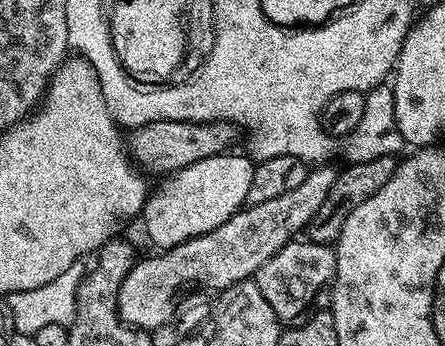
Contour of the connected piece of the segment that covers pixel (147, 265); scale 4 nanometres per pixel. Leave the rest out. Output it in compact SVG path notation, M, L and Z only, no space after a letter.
M333 166L314 167L296 190L280 198L271 198L271 202L249 204L227 218L223 226L215 226L215 230L207 234L166 247L158 251L161 252L158 256L138 259L119 286L117 313L122 322L142 330L161 327L174 319L185 296L193 292L220 294L239 282L256 277L259 266L263 266L267 258L279 254L283 246L304 233L317 219L339 173L337 168L329 167Z

